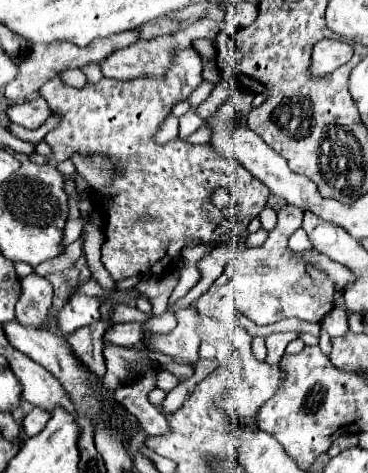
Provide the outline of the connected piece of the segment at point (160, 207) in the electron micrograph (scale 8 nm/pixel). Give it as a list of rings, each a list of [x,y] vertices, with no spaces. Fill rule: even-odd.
[[[191,47],[179,51],[171,71],[167,71],[161,81],[103,78],[95,85],[87,83],[83,89],[75,89],[61,79],[51,79],[51,83],[39,91],[49,107],[63,117],[57,129],[43,137],[43,141],[51,145],[55,159],[69,159],[79,153],[103,155],[117,161],[117,177],[109,185],[95,189],[95,209],[103,213],[105,219],[101,263],[115,281],[133,275],[167,275],[167,269],[171,269],[167,265],[178,263],[181,249],[189,239],[201,243],[231,241],[231,237],[247,233],[245,223],[253,219],[253,213],[257,217],[265,203],[275,211],[283,207],[283,201],[269,195],[259,179],[253,181],[251,173],[241,163],[227,161],[211,145],[191,145],[179,139],[165,145],[153,141],[159,123],[165,121],[171,107],[185,101],[203,81],[201,71],[203,63],[199,53]],[[219,187],[229,189],[233,197],[231,207],[217,209],[211,203],[211,195]]]

